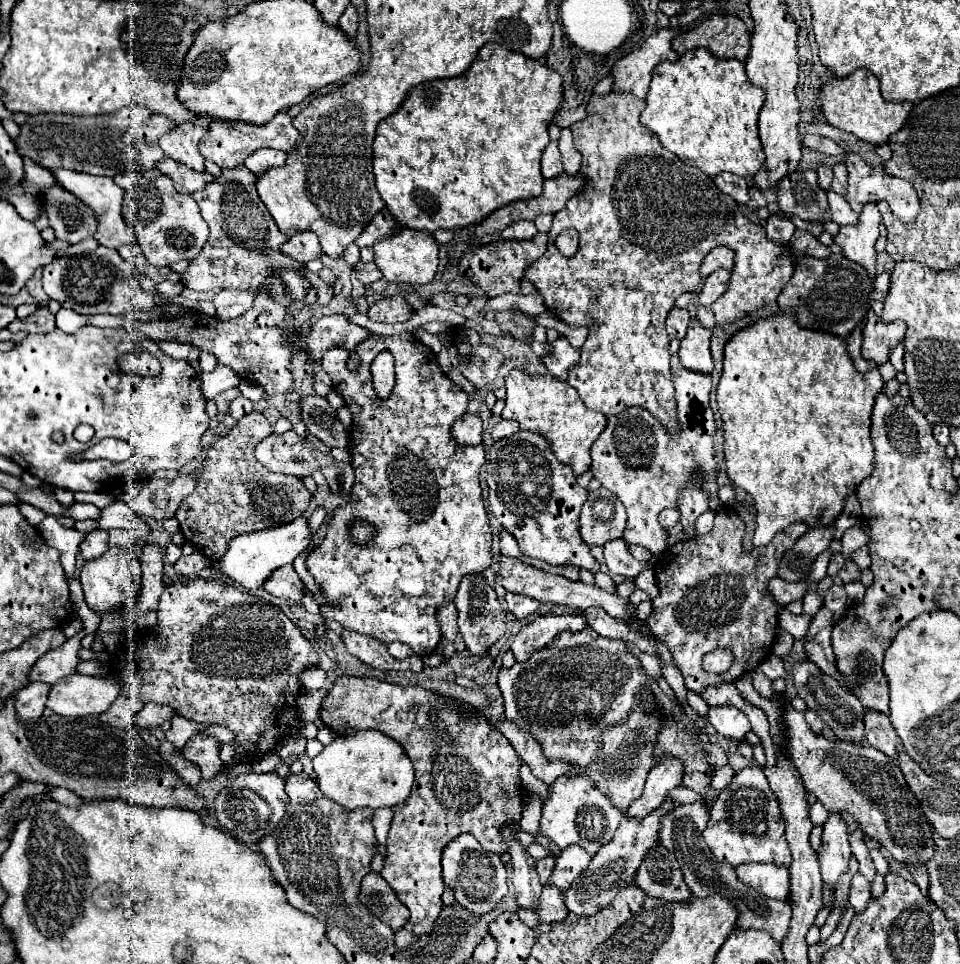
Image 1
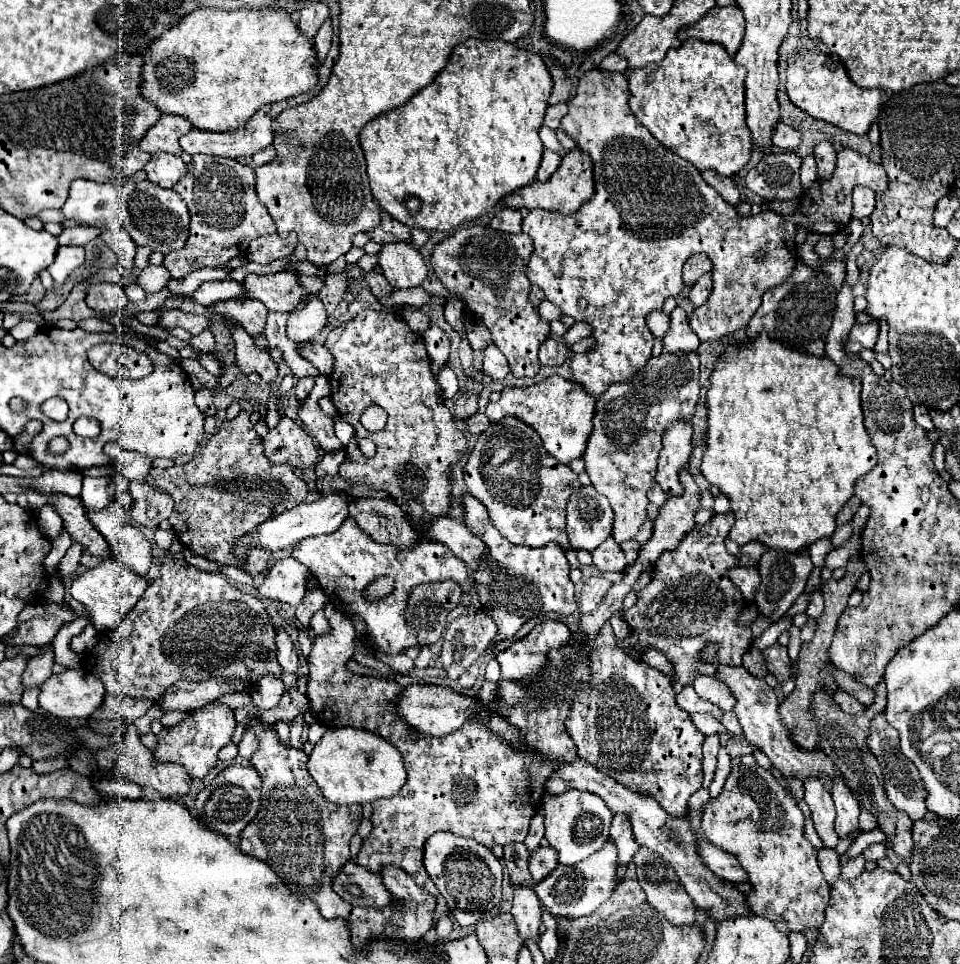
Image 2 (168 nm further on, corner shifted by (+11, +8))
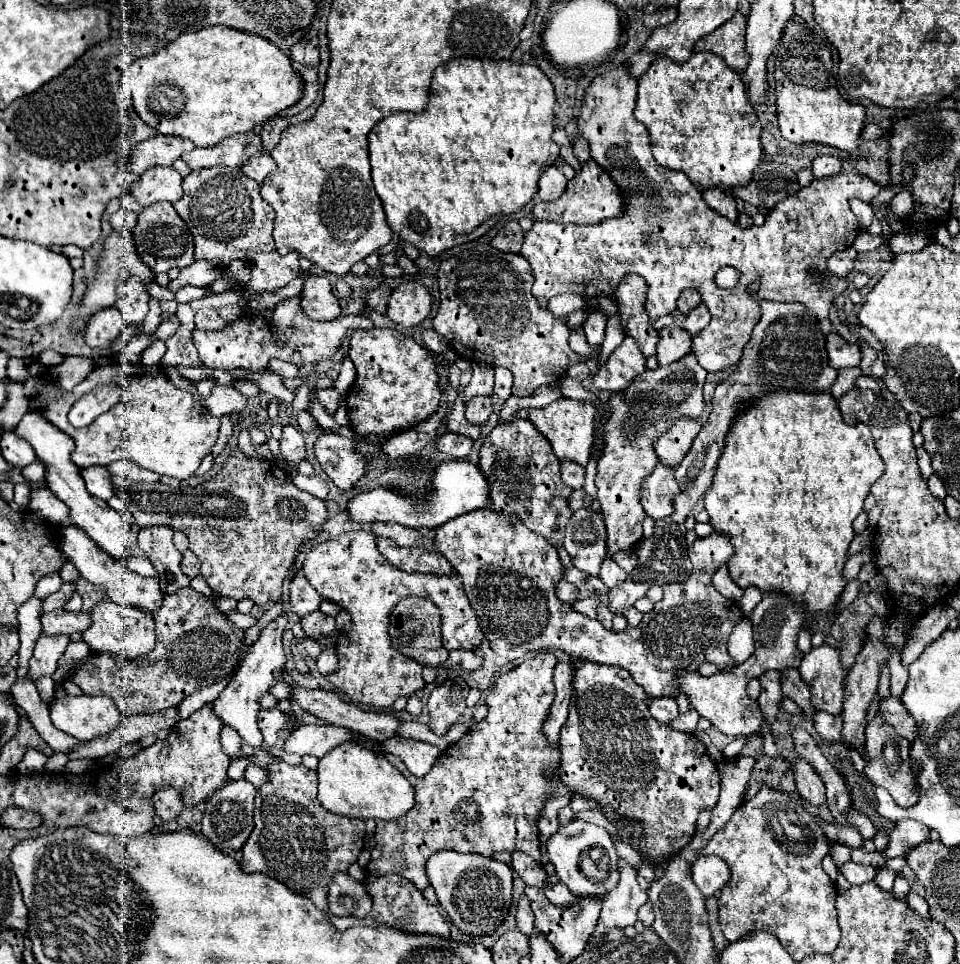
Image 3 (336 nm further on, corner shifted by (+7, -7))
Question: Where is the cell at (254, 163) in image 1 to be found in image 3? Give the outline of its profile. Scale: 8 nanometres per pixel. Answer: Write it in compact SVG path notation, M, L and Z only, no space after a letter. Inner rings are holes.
M267 154L255 156L255 158L249 160L241 170L243 170L245 176L249 176L249 178L253 178L257 184L261 184L261 182L265 180L265 176L275 170L275 160L273 160L271 156L267 156Z

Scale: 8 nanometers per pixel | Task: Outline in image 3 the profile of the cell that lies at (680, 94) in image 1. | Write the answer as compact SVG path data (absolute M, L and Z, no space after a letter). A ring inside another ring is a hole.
M697 52L683 64L655 58L637 84L635 118L649 130L657 164L685 172L697 188L749 184L763 154L761 122L735 70L713 52Z

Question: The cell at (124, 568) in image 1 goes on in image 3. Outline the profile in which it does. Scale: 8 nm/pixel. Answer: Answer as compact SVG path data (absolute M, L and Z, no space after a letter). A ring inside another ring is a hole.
M101 600L91 610L91 626L83 632L83 640L91 646L93 652L115 652L121 658L137 658L153 650L155 644L155 626L153 614L141 612L139 608L115 604L115 600Z

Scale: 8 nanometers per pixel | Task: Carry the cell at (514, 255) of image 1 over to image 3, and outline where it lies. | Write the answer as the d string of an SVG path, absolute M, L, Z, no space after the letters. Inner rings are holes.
M477 244L473 250L463 250L457 256L451 256L439 264L437 270L437 282L441 292L439 310L433 318L433 328L445 336L451 344L451 348L475 362L485 362L489 366L505 366L513 372L513 396L525 398L535 392L535 388L553 384L559 380L559 376L573 364L583 362L583 356L575 354L567 340L569 340L569 328L565 318L555 318L547 308L541 308L537 298L531 294L533 284L533 270L531 264L521 254L507 254L497 248L491 248L491 244Z

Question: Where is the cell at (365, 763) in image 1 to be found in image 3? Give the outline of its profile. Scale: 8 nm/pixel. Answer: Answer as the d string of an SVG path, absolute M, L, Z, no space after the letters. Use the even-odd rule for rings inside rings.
M353 740L335 746L319 760L319 802L325 810L347 816L347 818L381 818L393 820L407 814L413 808L413 786L411 782L379 752L369 750Z

